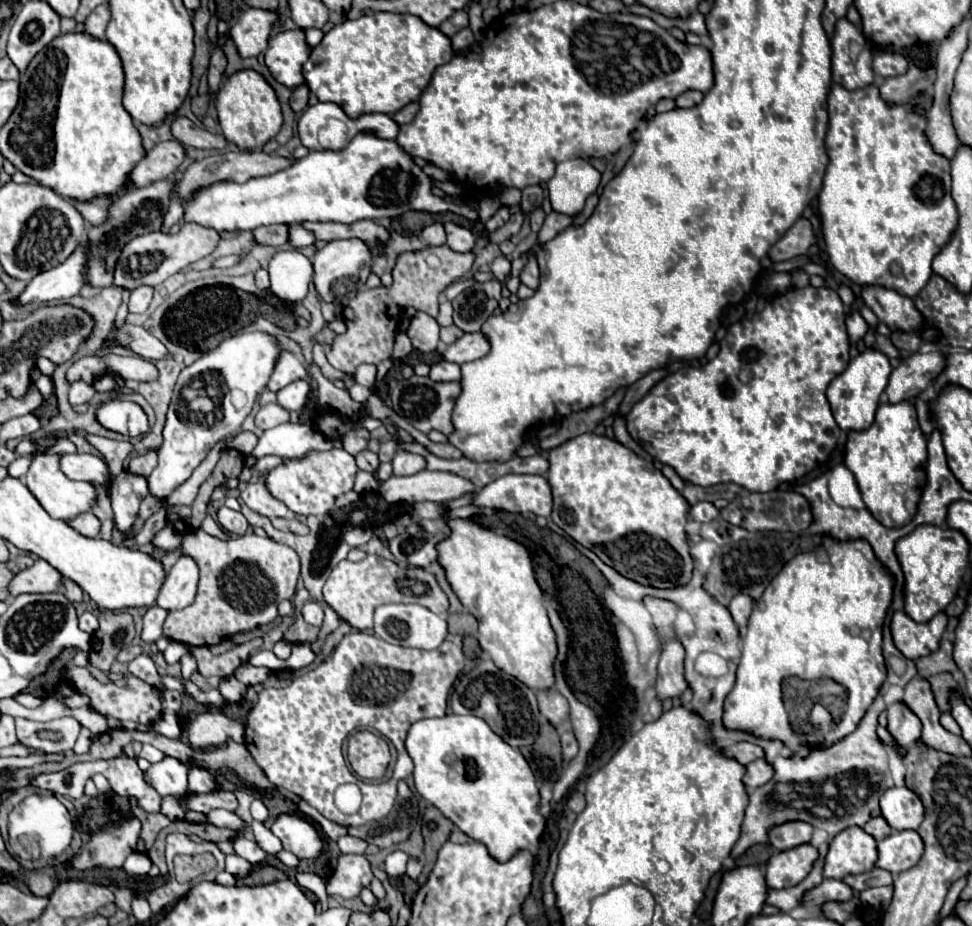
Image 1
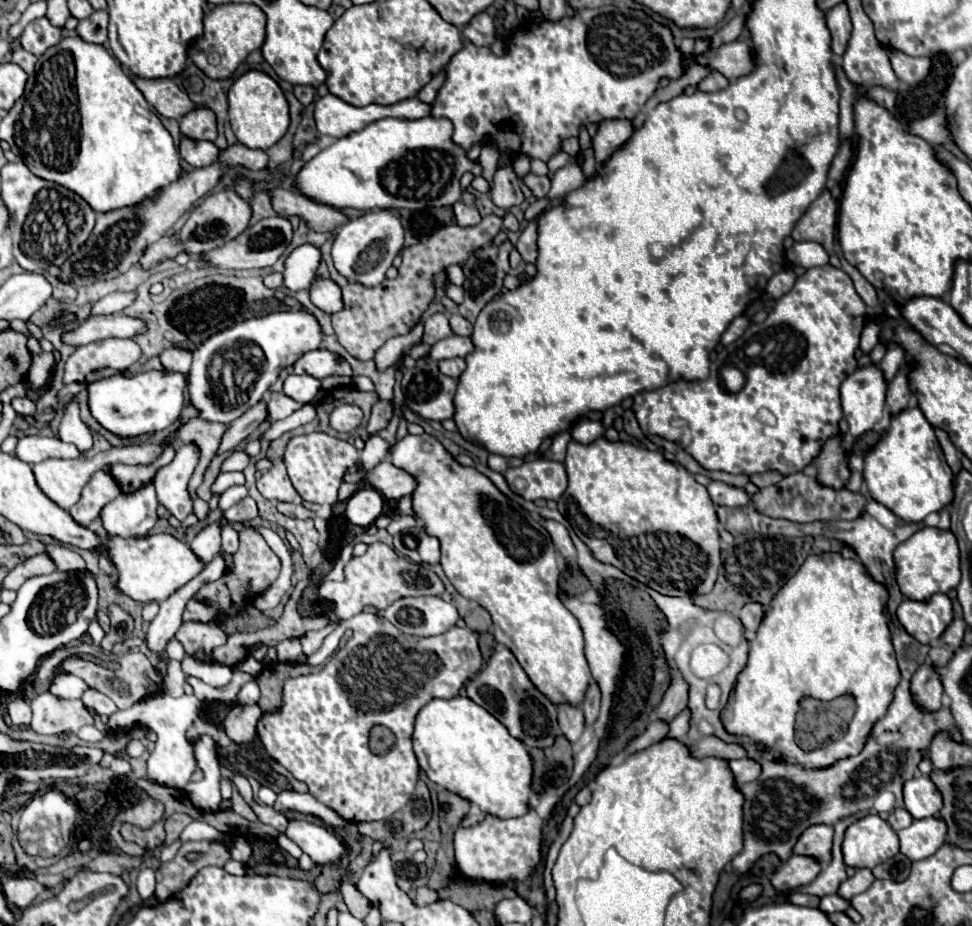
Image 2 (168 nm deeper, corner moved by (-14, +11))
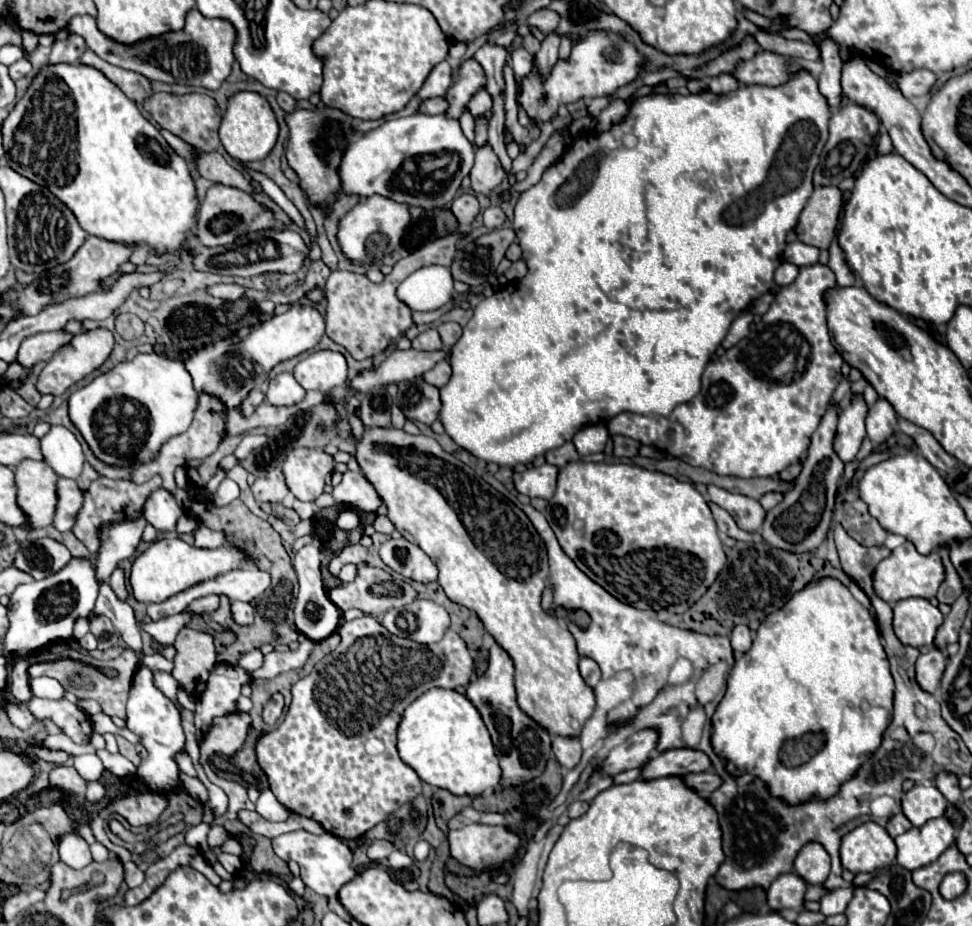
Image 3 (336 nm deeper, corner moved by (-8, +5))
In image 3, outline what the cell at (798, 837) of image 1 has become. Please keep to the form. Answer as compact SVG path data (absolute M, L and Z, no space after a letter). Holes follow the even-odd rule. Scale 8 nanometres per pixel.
M816 842L806 844L804 850L800 850L800 854L794 862L794 872L806 884L822 884L828 878L828 872L830 872L828 852Z

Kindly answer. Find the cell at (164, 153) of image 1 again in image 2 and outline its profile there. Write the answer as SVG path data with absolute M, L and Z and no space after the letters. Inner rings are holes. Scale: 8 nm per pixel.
M198 108L180 120L180 132L192 140L214 140L216 138L216 118L212 110Z

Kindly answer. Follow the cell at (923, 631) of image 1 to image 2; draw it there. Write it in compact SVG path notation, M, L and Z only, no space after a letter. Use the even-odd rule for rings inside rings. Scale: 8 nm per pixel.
M934 594L930 602L904 598L896 614L906 632L914 636L920 644L930 644L938 640L954 620L952 602L946 594Z

